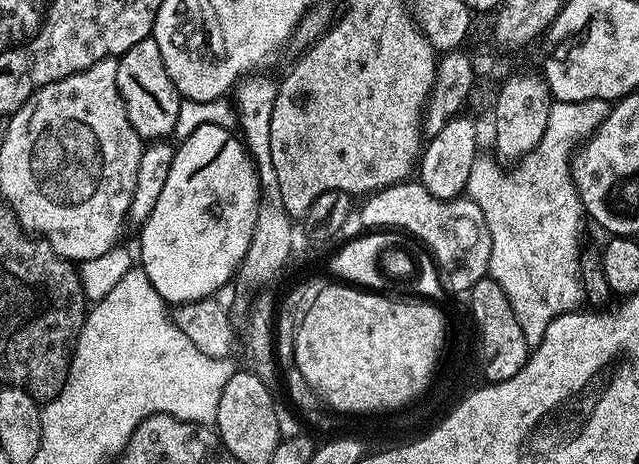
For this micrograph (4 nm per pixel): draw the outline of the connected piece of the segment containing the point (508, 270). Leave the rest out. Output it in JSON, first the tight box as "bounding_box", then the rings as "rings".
{"bounding_box":[465,100,611,350],"rings":[[[604,100],[551,103],[544,138],[540,138],[534,149],[517,161],[518,168],[505,172],[496,161],[489,160],[486,154],[482,154],[474,161],[472,174],[468,174],[465,195],[474,200],[476,206],[480,206],[492,238],[489,279],[496,281],[508,294],[510,305],[516,314],[516,322],[520,330],[524,330],[524,342],[532,350],[540,346],[544,330],[548,330],[554,319],[563,316],[565,312],[575,311],[584,300],[580,255],[584,244],[584,213],[582,199],[579,198],[578,187],[574,183],[572,157],[579,151],[580,146],[593,136],[610,110],[611,105]]]}

